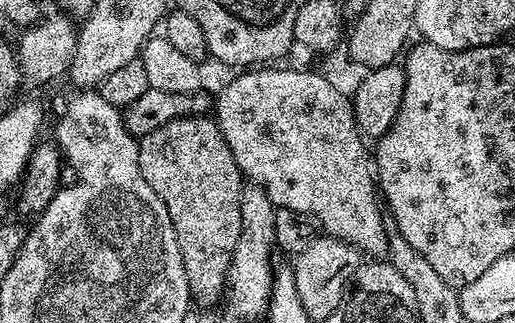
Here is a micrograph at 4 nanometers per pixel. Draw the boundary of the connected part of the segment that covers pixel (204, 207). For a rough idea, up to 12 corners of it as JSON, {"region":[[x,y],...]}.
{"region":[[213,118],[141,136],[193,302],[223,298],[244,176]]}

